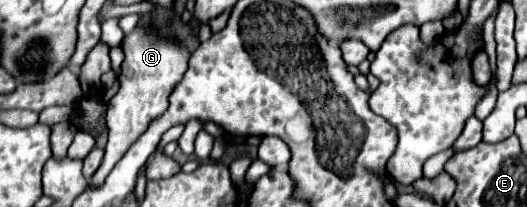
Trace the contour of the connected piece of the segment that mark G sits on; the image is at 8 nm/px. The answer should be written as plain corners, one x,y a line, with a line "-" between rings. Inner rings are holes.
142,23
136,25
136,29
124,37
122,41
124,51
124,63
120,71
120,89
110,99
108,111
106,111
106,125
108,125
108,145
106,155
96,171
92,185
102,185
110,169
122,159
126,149
148,129
150,121
162,113
168,105
170,89
182,79
182,73
188,69
190,51
182,45
178,37
162,35
154,23

